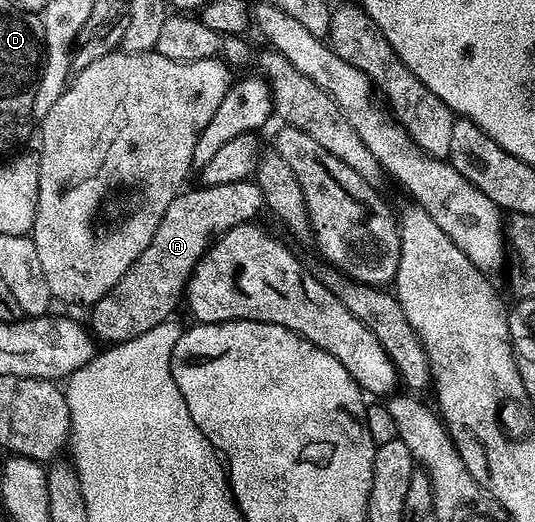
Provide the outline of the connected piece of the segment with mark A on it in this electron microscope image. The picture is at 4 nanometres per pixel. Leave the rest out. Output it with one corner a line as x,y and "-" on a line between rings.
253,179
197,187
191,192
179,192
168,210
164,210
164,218
160,218
160,226
156,226
156,234
152,234
152,242
148,242
144,254
140,254
140,258
128,266
124,278
89,309
89,331
101,343
103,340
103,345
123,344
171,319
178,304
180,308
183,303
186,284
194,267
211,244
228,230
255,219
250,215
250,212
254,213
250,200
258,196
260,186

